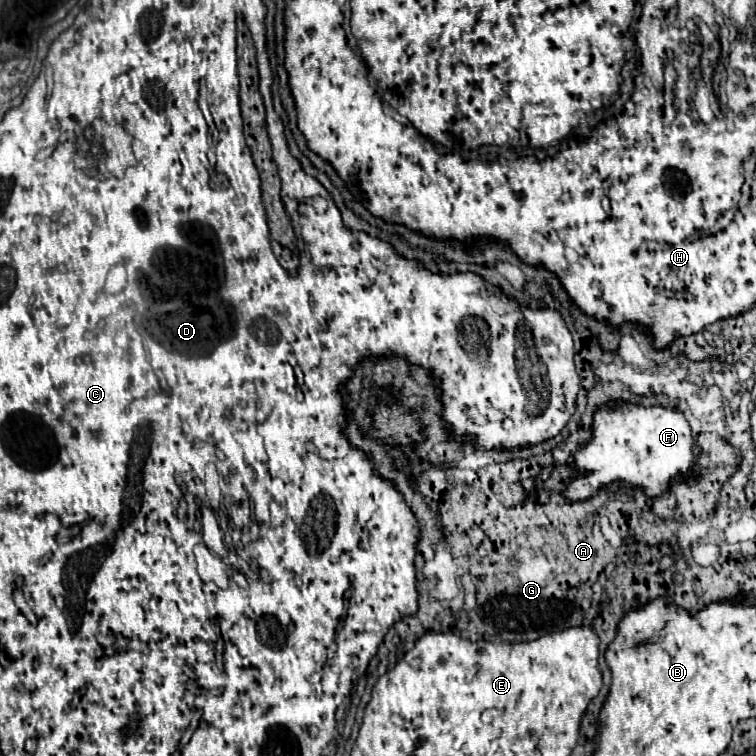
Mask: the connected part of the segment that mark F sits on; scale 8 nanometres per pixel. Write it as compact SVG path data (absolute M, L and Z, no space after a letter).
M641 404L603 406L595 414L593 440L575 454L575 466L583 466L591 474L569 482L567 500L585 500L613 480L643 486L647 496L659 496L669 488L669 482L687 478L687 470L695 462L695 452L697 446L693 444L689 424L679 410L661 406L645 408Z

